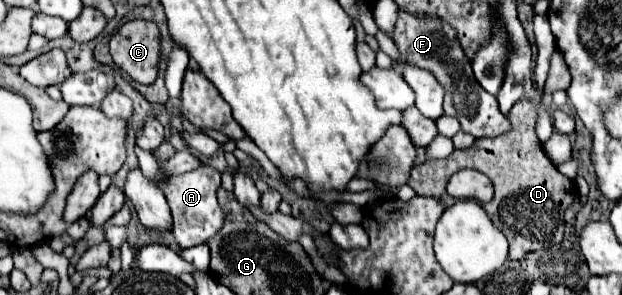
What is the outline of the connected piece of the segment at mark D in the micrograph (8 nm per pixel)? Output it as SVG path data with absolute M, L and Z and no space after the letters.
M517 101L509 111L509 121L513 125L509 133L495 139L477 139L473 147L463 151L455 149L441 161L425 161L421 165L415 165L409 179L409 185L417 191L417 195L433 197L449 207L453 203L453 199L445 191L449 177L465 167L483 171L495 187L495 197L485 203L483 209L509 239L511 259L521 259L531 251L559 245L563 241L563 213L575 197L575 183L561 175L543 153L541 141L535 133L537 109L537 101Z

